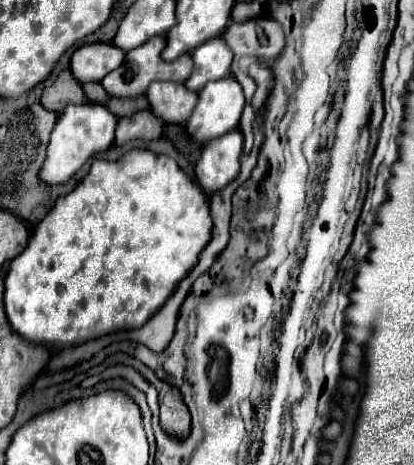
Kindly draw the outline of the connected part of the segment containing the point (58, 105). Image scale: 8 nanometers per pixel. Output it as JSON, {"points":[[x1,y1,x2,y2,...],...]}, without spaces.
{"points":[[70,69,60,71,58,79,50,87,46,87,40,97,42,107,54,113,62,113,68,103,84,103,84,101,86,97,82,85,72,77]]}

